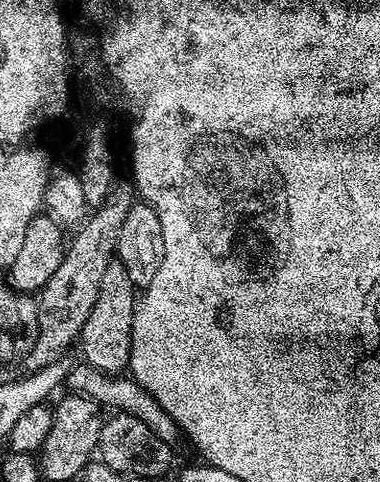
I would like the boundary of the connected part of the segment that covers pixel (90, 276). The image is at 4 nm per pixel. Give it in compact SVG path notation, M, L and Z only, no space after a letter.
M115 183L111 190L105 195L104 202L91 213L92 217L80 227L75 233L75 238L70 238L69 248L63 254L61 265L57 271L53 272L53 277L43 285L37 293L37 304L39 306L39 338L35 340L35 346L31 348L31 353L25 358L25 365L28 370L34 371L43 369L49 363L60 360L64 356L63 352L80 340L80 333L89 319L90 311L97 301L97 295L101 290L101 279L104 278L105 269L110 261L116 256L121 227L125 223L125 215L137 204L137 189L134 184L120 185Z

